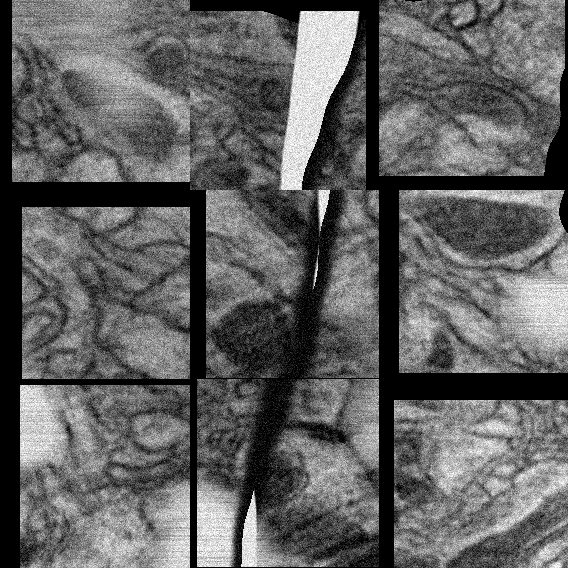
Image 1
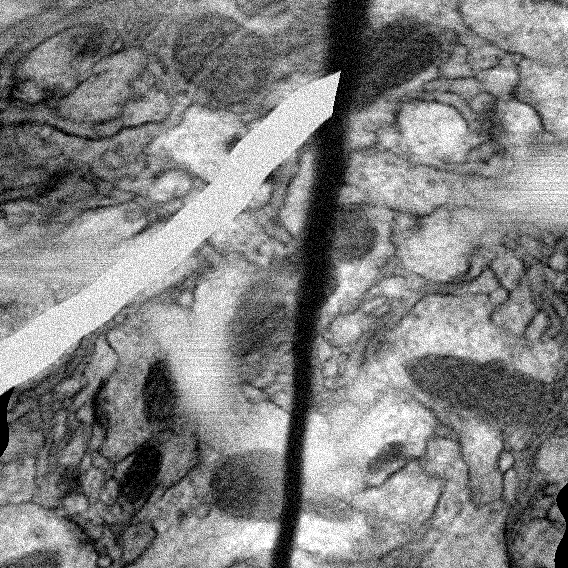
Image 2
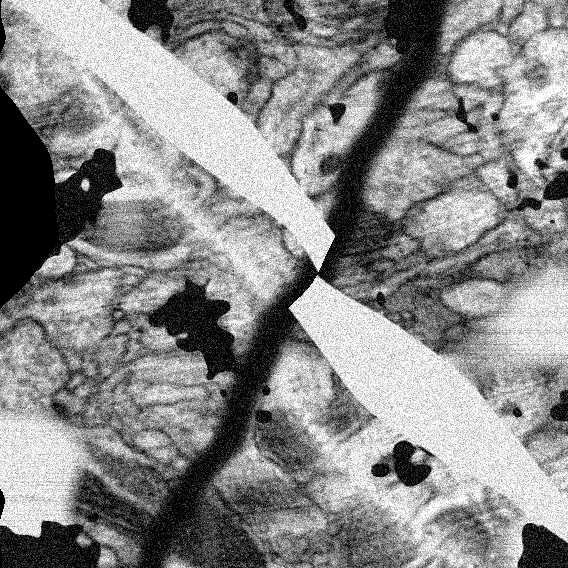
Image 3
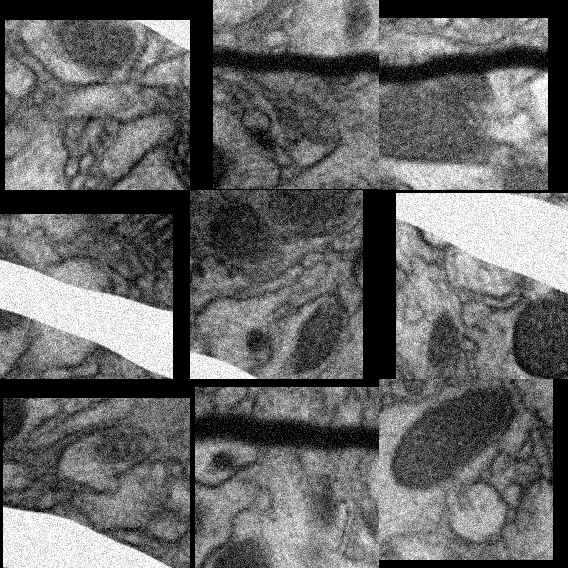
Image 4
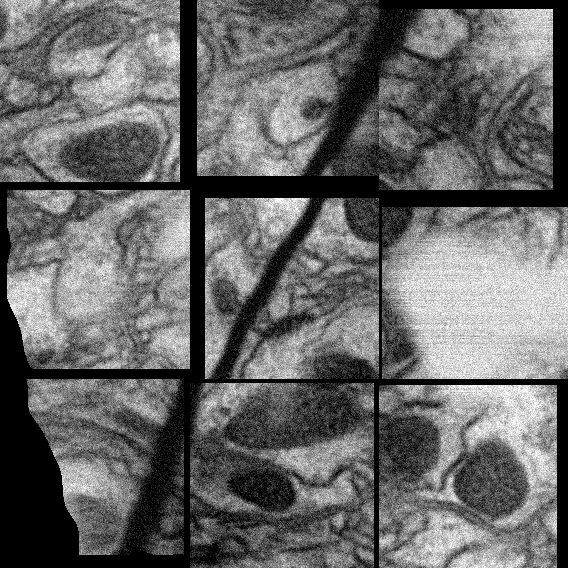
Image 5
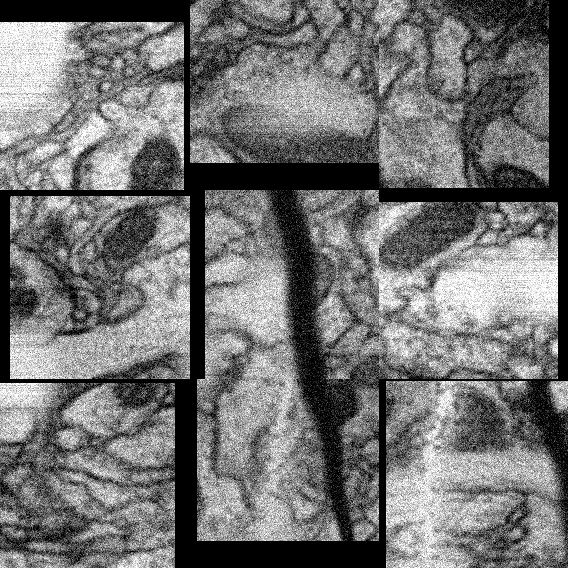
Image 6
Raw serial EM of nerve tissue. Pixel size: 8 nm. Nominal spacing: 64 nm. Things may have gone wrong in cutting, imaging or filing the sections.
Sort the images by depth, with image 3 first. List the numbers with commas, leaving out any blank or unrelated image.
3, 1, 5, 4, 2, 6

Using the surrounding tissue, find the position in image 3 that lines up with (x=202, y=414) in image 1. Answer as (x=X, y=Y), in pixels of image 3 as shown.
(x=421, y=294)

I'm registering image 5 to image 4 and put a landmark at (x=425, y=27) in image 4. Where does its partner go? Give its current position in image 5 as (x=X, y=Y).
(x=301, y=272)

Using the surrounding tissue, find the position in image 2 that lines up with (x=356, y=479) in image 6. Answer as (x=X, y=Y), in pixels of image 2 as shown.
(x=336, y=360)

